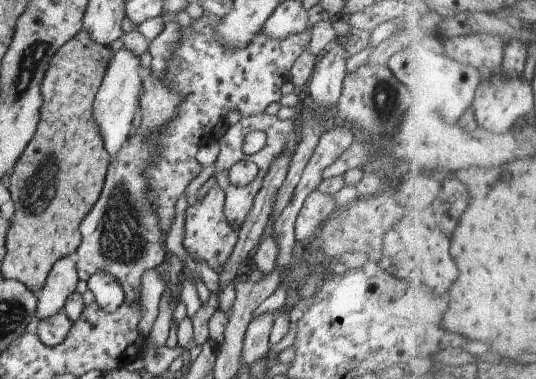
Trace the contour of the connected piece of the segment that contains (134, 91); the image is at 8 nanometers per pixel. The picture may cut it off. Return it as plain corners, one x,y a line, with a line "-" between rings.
118,48
113,52
105,67
98,91
92,100
93,120
101,133
104,149
110,158
117,155
118,150
127,140
132,115
139,107
139,97
142,91
142,78
138,74
141,66
139,59
139,56
132,50

